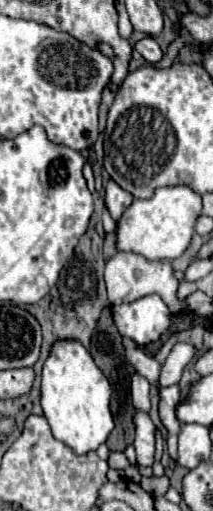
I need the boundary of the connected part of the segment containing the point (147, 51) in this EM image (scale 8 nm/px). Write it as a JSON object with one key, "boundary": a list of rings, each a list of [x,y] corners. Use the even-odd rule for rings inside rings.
{"boundary":[[[146,37],[146,39],[142,39],[142,41],[138,41],[136,43],[136,51],[146,59],[146,61],[150,61],[150,63],[158,63],[160,59],[162,59],[162,49],[160,49],[160,45],[152,39],[152,37]]]}

